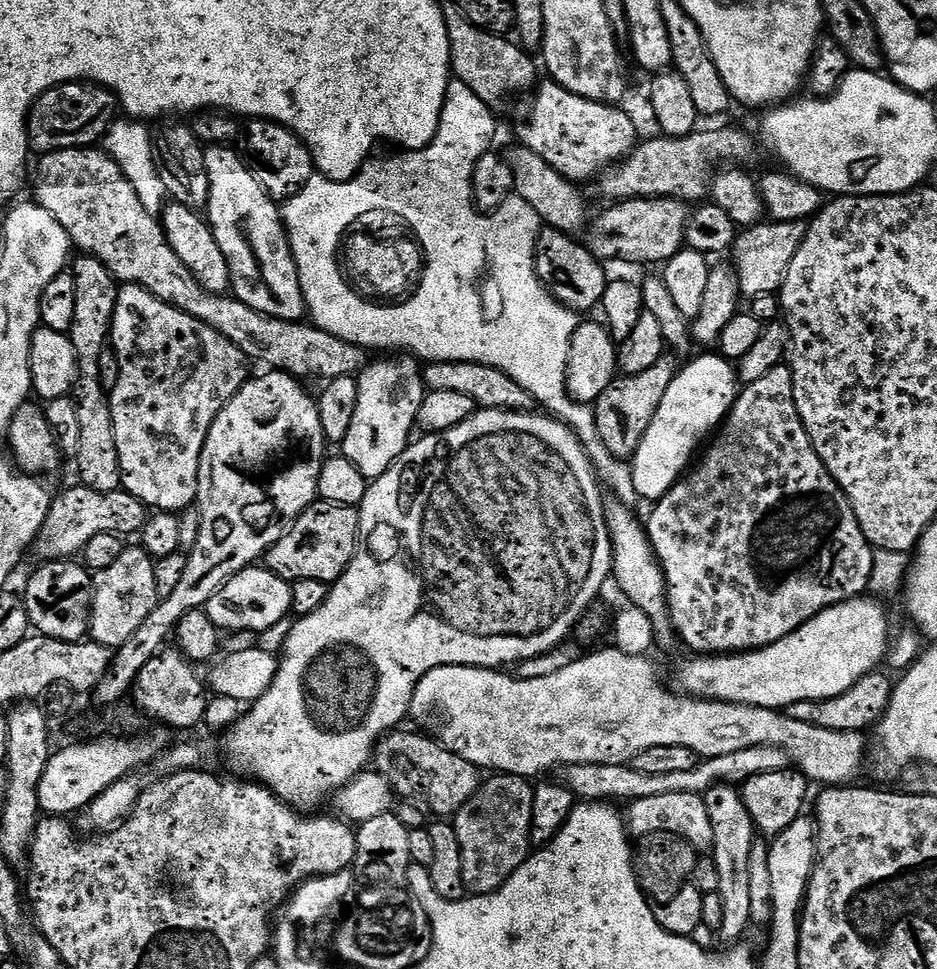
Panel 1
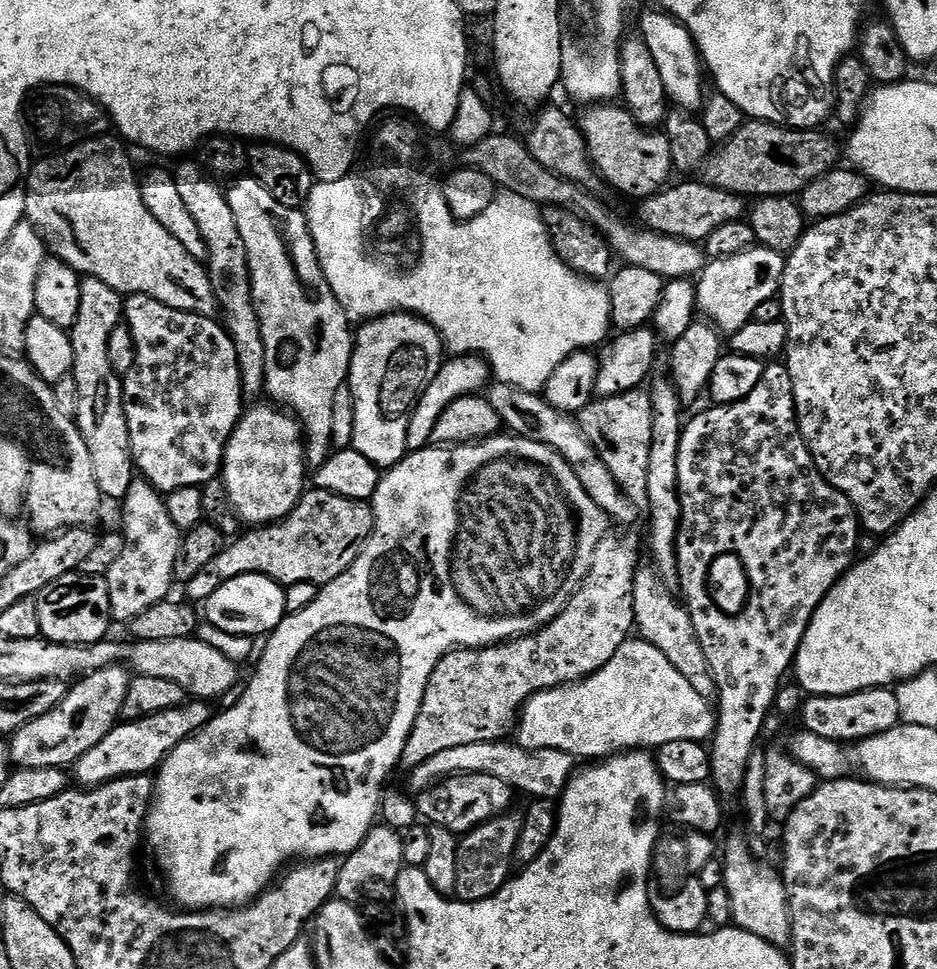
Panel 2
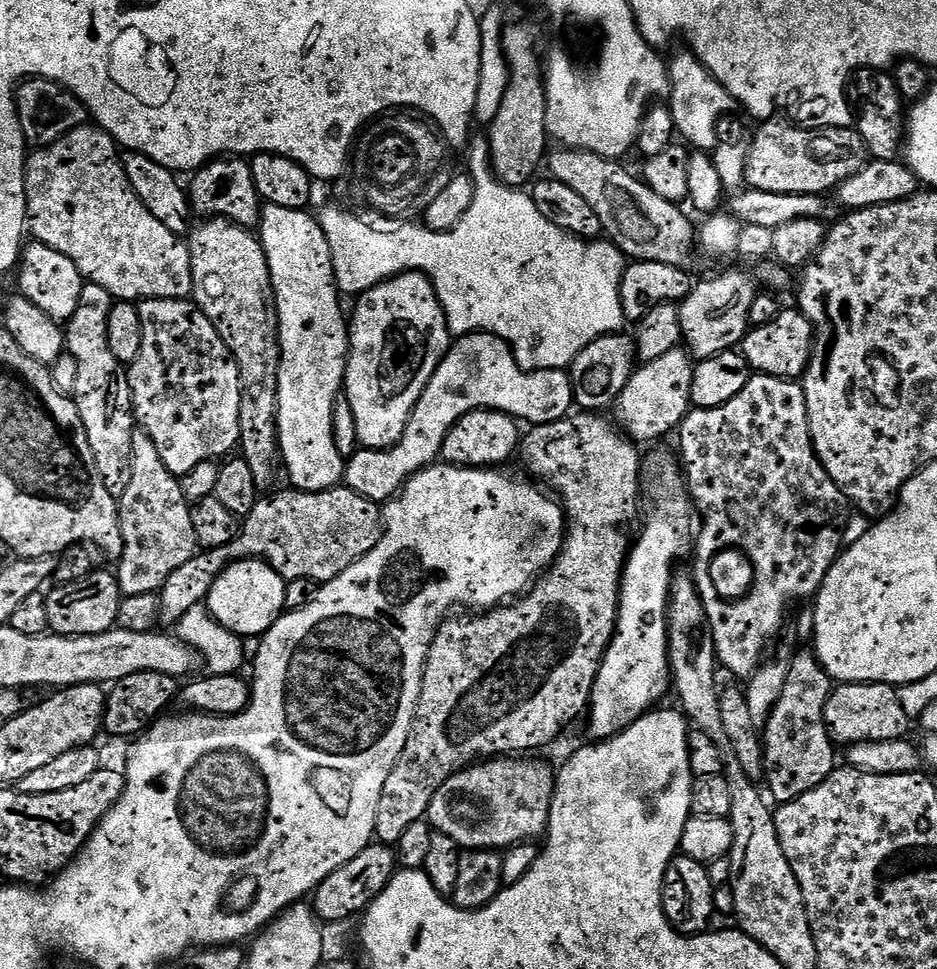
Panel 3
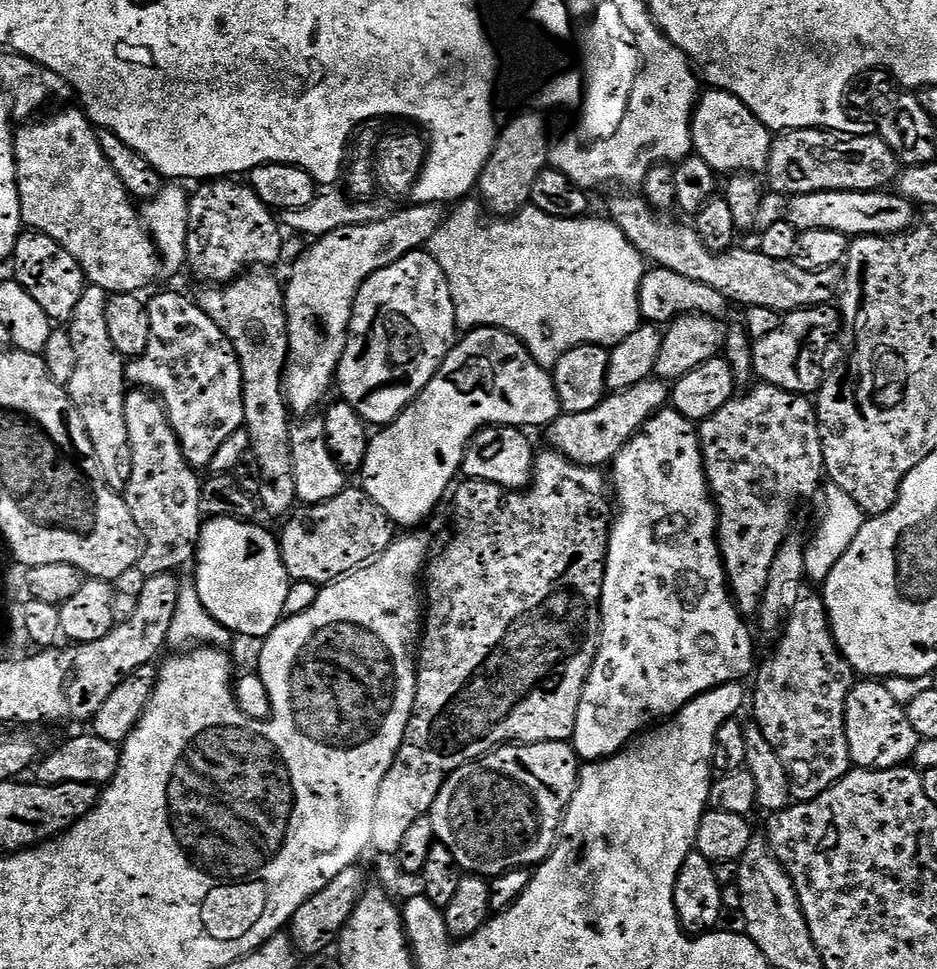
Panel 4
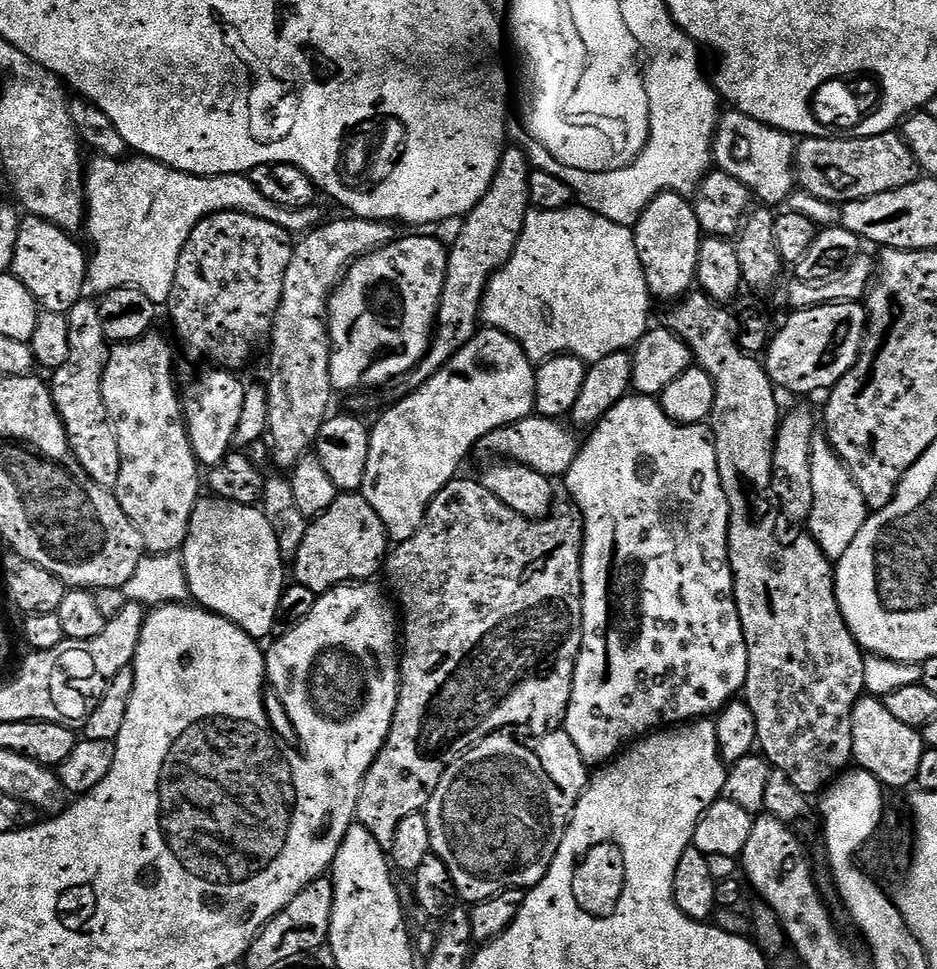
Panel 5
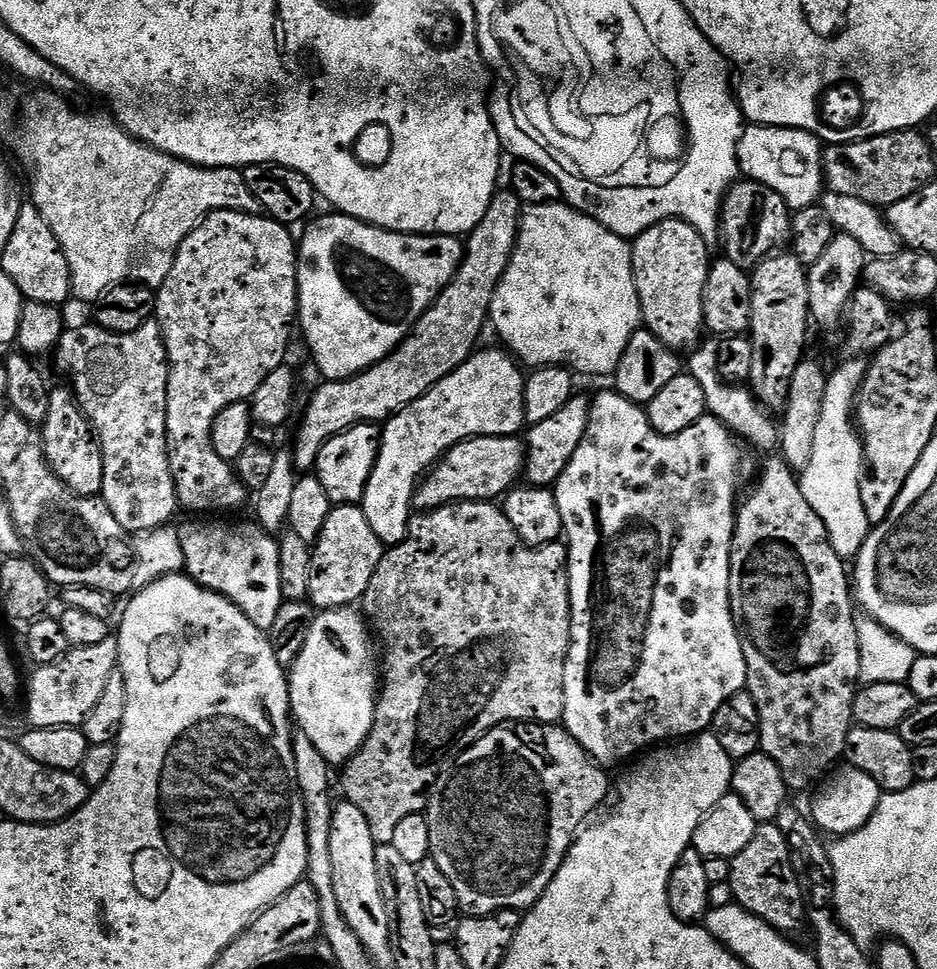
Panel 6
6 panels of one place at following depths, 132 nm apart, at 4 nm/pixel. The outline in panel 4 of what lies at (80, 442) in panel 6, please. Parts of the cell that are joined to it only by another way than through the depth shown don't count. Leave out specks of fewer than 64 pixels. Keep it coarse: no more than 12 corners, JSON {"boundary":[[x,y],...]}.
{"boundary":[[88,284],[66,321],[66,391],[106,486],[128,487],[126,360]]}

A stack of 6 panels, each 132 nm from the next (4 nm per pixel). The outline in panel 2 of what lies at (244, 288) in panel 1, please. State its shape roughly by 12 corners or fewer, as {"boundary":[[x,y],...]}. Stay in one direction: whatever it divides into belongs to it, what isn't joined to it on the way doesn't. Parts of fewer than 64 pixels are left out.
{"boundary":[[255,178],[226,195],[246,242],[264,391],[334,449],[354,328],[308,217]]}

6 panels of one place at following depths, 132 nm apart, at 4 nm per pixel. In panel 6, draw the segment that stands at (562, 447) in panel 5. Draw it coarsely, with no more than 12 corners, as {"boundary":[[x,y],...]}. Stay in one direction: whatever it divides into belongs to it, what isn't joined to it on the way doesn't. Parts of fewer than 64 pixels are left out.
{"boundary":[[472,436],[424,473],[431,510],[496,502],[524,476],[526,444]]}

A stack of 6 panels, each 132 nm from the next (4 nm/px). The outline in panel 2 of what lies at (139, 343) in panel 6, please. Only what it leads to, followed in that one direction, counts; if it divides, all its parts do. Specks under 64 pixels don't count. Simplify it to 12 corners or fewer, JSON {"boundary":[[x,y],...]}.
{"boundary":[[133,479],[106,577],[113,621],[169,599],[182,533]]}

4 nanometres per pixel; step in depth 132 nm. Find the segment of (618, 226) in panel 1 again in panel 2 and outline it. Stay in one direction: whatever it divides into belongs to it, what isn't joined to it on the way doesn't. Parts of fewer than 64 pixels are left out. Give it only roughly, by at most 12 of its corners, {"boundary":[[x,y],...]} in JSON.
{"boundary":[[673,183],[639,205],[650,232],[703,242],[745,197]]}

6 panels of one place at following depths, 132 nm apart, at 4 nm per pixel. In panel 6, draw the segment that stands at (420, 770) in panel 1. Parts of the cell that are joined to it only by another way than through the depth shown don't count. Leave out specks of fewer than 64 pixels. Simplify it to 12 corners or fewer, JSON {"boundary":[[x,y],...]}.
{"boundary":[[559,723],[500,724],[436,777],[461,909],[527,910],[608,792]]}

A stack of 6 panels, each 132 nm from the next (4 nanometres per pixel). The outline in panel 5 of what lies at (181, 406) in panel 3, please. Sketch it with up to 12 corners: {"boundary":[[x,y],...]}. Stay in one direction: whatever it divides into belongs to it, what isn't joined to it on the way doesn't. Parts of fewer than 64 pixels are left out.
{"boundary":[[212,370],[192,388],[192,453],[211,470],[233,451],[245,381]]}

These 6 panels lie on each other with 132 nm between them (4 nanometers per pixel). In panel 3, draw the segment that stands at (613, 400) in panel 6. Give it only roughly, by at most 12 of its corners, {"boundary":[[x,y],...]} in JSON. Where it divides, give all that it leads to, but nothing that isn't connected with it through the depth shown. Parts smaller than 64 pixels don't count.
{"boundary":[[677,453],[642,464],[652,513],[620,580],[586,712],[611,740],[669,695],[668,589],[694,544]]}

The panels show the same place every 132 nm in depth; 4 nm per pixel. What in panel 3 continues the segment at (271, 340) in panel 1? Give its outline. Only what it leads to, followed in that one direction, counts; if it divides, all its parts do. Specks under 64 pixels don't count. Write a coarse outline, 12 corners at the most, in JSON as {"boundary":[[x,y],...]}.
{"boundary":[[85,126],[26,160],[31,239],[117,301],[191,297],[192,254]]}

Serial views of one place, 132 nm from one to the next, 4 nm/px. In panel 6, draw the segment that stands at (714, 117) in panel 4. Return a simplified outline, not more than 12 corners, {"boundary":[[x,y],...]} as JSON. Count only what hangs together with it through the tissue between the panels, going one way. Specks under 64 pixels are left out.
{"boundary":[[745,127],[747,179],[793,210],[826,188],[822,142],[805,128]]}

